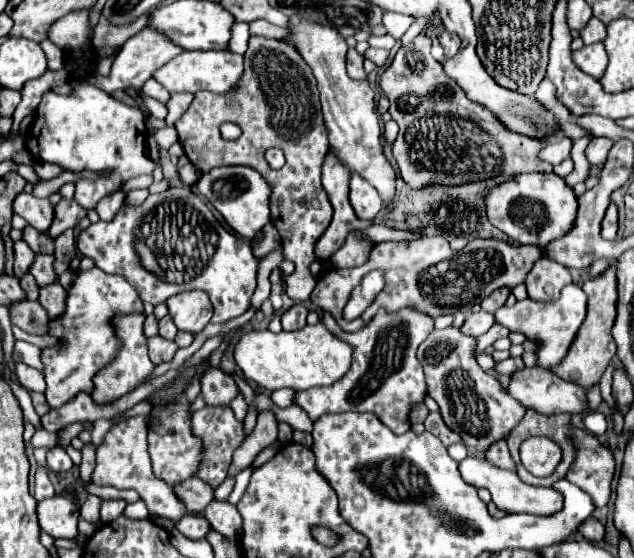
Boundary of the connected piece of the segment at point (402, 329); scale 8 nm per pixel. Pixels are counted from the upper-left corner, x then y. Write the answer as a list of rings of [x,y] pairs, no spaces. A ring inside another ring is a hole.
[[[400,310],[398,314],[376,314],[374,322],[368,322],[366,328],[348,334],[340,330],[332,314],[324,314],[324,326],[342,342],[354,348],[350,370],[332,386],[312,388],[294,394],[294,404],[298,404],[312,422],[324,414],[338,412],[372,412],[378,420],[388,426],[394,434],[404,434],[410,430],[408,414],[416,402],[422,402],[426,396],[426,382],[422,366],[416,360],[418,346],[434,330],[434,320],[416,310]]]

